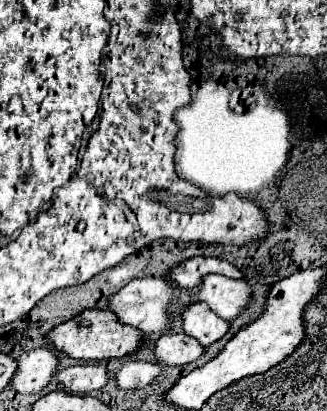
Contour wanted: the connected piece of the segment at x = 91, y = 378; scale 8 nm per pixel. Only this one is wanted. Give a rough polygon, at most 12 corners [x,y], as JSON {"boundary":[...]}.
{"boundary":[[77,364],[53,374],[71,394],[89,394],[107,382],[107,368]]}

